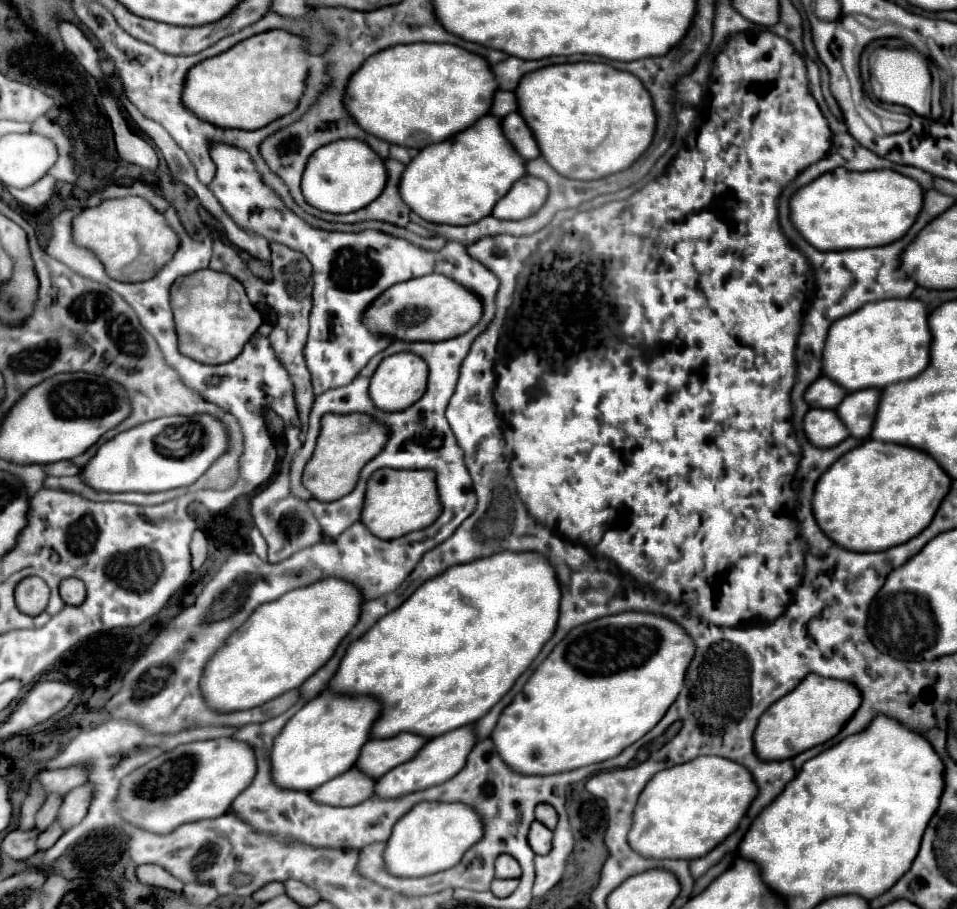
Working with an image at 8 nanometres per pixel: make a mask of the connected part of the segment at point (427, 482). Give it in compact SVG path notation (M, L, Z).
M378 469L368 479L364 497L364 511L360 521L378 539L396 539L410 531L428 527L440 513L436 481L432 471L406 471L406 469Z

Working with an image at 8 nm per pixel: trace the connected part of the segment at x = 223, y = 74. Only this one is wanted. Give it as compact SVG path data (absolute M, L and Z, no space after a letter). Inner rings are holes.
M268 31L268 33L254 35L246 41L240 41L236 43L236 47L230 47L228 51L212 59L204 59L200 65L196 63L196 67L188 71L188 79L184 81L184 91L182 91L184 107L188 107L190 111L196 111L200 119L208 119L208 123L216 127L224 127L224 129L264 127L272 119L290 113L302 95L304 77L308 71L306 53L302 47L304 47L304 41L290 35L288 31Z

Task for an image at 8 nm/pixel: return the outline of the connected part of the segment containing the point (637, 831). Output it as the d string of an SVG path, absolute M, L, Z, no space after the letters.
M696 757L688 763L658 771L640 793L632 813L632 827L628 833L628 845L650 859L698 859L710 853L718 843L722 843L746 815L752 799L756 797L758 787L742 765L724 759L724 757Z

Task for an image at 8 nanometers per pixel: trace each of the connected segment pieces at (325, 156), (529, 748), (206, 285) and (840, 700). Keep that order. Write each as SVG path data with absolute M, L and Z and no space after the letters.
M344 139L328 143L316 149L304 169L302 175L302 195L304 199L328 213L352 213L360 207L366 207L376 199L386 185L386 169L384 161L370 151L370 147L358 139Z
M626 611L574 627L502 711L490 735L496 753L522 775L556 775L616 757L624 747L644 737L674 703L694 655L692 647L692 639L674 621L650 613Z
M212 269L176 279L170 291L170 303L178 333L178 351L204 365L232 361L262 323L262 317L248 301L242 283L228 273Z
M808 675L794 691L772 703L772 707L768 707L768 711L764 711L764 715L760 717L760 723L754 731L756 755L768 761L792 759L806 749L826 743L840 733L840 729L854 715L858 705L860 693L852 683Z

